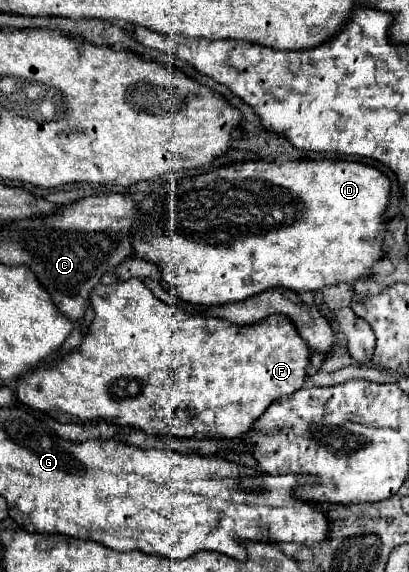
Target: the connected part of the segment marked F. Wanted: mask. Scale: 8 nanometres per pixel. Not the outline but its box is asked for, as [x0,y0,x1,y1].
[16,278,310,440]

